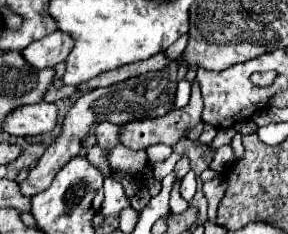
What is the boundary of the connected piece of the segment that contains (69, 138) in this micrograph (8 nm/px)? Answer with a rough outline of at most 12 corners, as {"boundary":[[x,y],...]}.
{"boundary":[[176,69],[84,93],[62,135],[20,183],[32,197],[82,147],[92,123],[162,117],[174,101]]}

